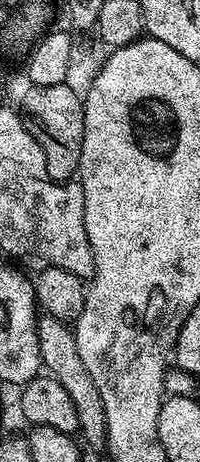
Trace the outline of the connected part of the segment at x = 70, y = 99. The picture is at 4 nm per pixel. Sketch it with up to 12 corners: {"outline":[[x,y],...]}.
{"outline":[[70,84],[30,86],[22,123],[54,182],[78,173],[84,98]]}

